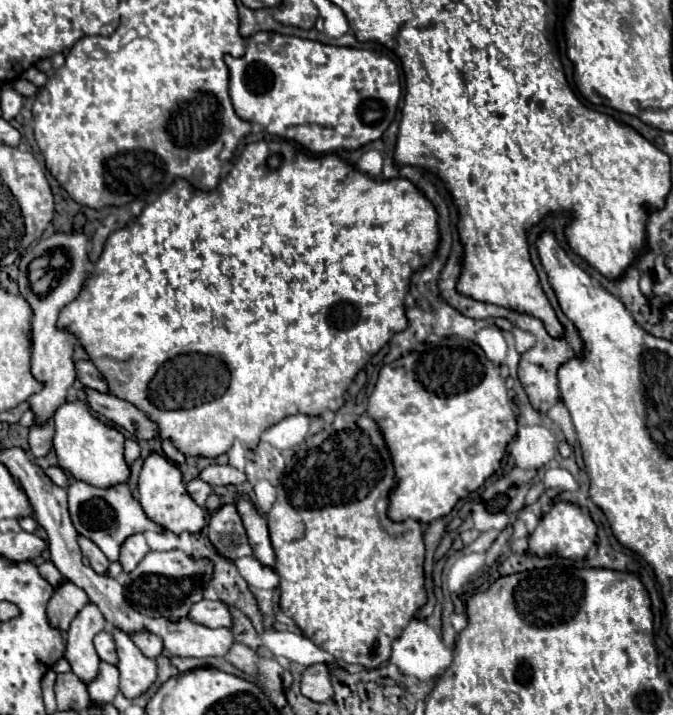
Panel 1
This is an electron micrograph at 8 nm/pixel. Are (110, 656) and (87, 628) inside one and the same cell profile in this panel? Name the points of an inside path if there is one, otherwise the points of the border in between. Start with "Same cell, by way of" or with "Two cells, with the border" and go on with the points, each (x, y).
Two cells, with the border (101, 661), (100, 657), (98, 656), (98, 653), (96, 652), (93, 639), (100, 632), (108, 630)

